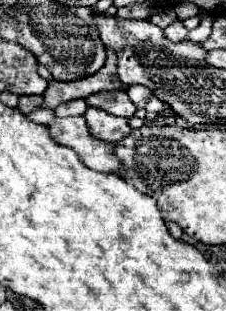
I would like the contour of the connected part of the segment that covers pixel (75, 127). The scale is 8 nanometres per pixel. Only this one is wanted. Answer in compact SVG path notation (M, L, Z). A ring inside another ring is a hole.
M83 115L65 117L65 119L55 117L49 123L49 129L51 129L51 135L61 145L75 149L87 167L103 173L121 173L121 161L117 161L117 155L113 153L115 145L97 141L97 137L89 133L89 127Z

